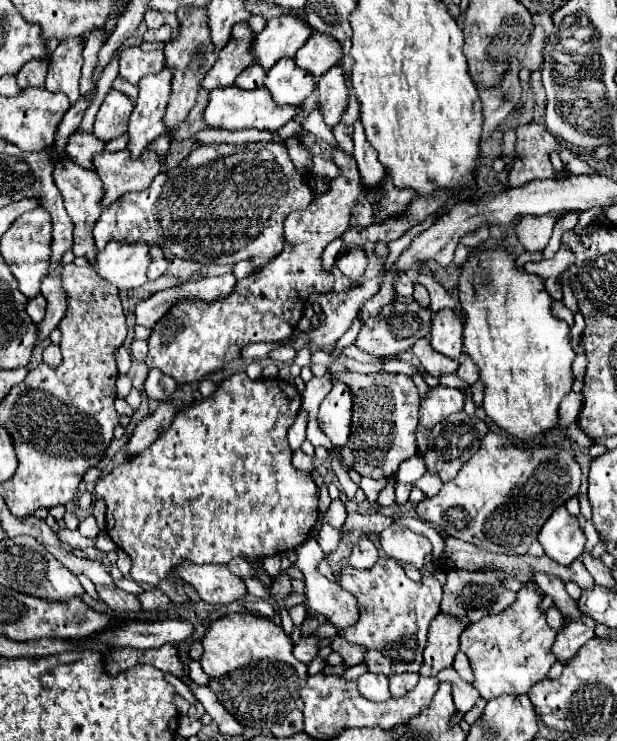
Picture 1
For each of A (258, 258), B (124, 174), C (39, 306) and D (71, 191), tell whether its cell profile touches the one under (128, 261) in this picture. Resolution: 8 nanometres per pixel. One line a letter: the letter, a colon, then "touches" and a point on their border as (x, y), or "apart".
A: touches (124, 242)
B: apart
C: apart
D: touches (95, 257)

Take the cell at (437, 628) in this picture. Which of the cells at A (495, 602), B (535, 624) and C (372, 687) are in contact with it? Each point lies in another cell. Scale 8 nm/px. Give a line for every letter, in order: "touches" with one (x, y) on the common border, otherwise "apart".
A: touches (455, 618)
B: touches (461, 635)
C: apart

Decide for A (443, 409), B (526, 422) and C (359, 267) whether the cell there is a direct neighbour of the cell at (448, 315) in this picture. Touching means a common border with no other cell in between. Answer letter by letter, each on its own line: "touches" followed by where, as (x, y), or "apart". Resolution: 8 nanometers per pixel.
A: apart
B: touches (462, 335)
C: apart

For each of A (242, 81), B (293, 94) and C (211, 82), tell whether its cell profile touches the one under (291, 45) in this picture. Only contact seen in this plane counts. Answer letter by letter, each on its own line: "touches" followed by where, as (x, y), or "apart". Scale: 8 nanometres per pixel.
A: touches (260, 66)
B: touches (278, 61)
C: touches (250, 49)

